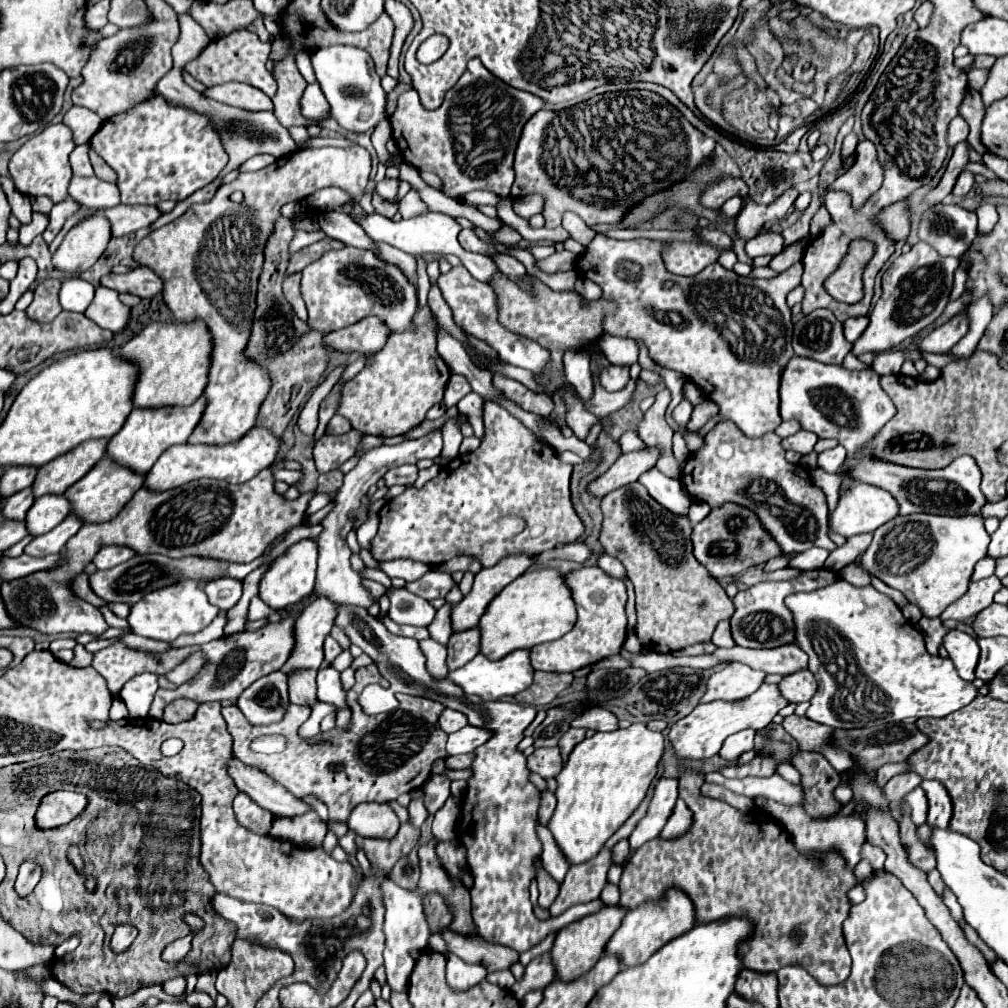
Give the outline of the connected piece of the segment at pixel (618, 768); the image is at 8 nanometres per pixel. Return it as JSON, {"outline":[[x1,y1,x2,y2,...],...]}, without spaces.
{"outline":[[634,723,628,729,594,733,580,741,564,769,556,775,556,809,548,821,556,845,570,865,580,865,598,855,608,837,636,811,656,775,656,765,664,753,662,733,650,731,646,723]]}

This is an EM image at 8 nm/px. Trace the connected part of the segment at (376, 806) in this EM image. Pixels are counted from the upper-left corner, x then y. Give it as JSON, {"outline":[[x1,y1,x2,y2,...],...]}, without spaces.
{"outline":[[360,803,348,817,348,827,362,837,392,839,400,827,398,815,386,803]]}

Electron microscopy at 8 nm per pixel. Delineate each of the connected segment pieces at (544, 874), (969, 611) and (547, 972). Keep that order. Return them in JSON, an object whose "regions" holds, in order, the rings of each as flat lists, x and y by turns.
{"regions":[[[536,857,534,859,534,869,536,869,536,881,538,881,538,889,540,889,540,897,538,897,538,903,542,907,550,907,554,903,554,899,558,897,560,893,560,883,544,869,542,865,542,859]],[[990,575,982,581,970,583,968,591,954,603,948,605,948,609,944,609,944,613,940,615,942,621,946,619,956,619,956,621,966,621,974,615,980,613,980,609,986,609,992,603,992,597,996,591,1002,589,1002,583,996,575]],[[546,953,542,957,532,959,526,965,526,971,524,971,522,979,516,981,510,991,512,991,512,995,516,995,518,1001,522,1001,528,991,542,991,546,985,550,985,554,981,554,977,556,977,556,973,554,973,550,955]]]}

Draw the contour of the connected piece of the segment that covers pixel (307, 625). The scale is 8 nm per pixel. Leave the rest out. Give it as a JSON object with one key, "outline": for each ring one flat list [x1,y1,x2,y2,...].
{"outline":[[316,599,298,619,294,627,294,649,280,669,284,675,304,669,320,669,324,659,322,643,330,633,336,617,336,605,328,599]]}

